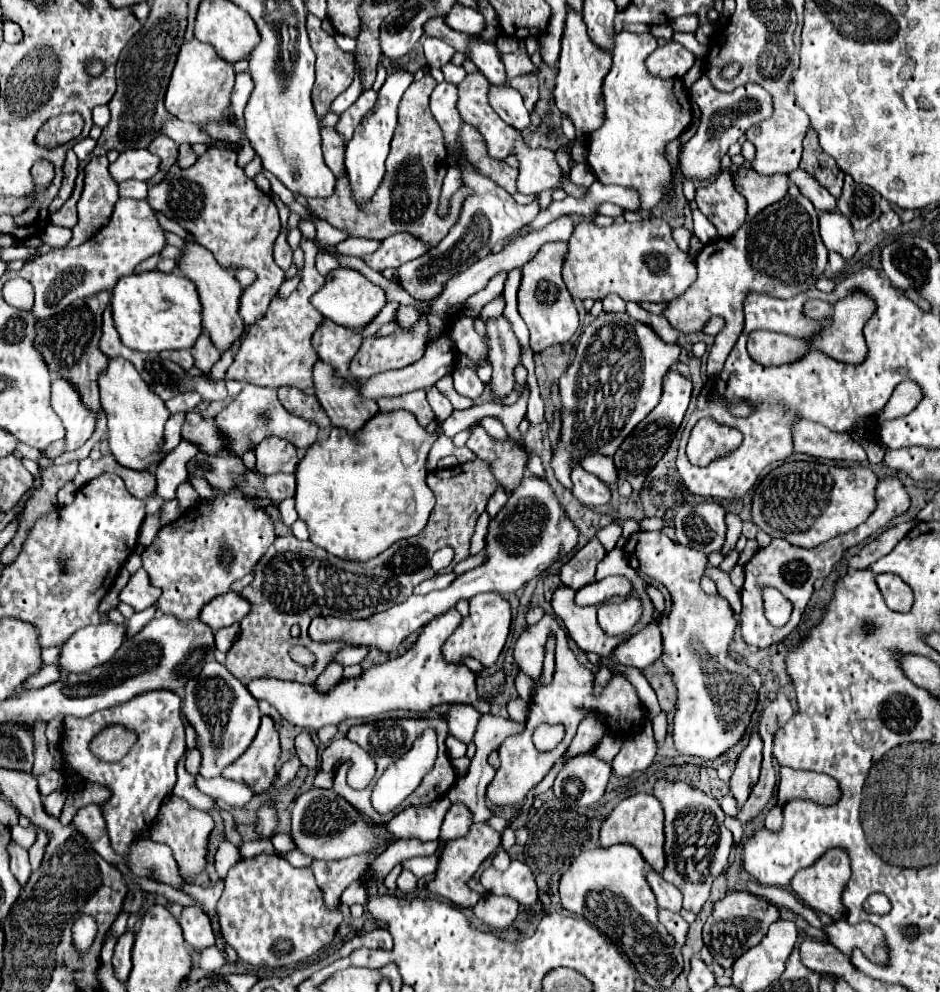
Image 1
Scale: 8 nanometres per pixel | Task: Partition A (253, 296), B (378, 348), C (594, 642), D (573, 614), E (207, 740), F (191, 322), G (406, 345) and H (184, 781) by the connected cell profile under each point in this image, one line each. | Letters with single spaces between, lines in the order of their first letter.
A
B G
C D
E
F
H

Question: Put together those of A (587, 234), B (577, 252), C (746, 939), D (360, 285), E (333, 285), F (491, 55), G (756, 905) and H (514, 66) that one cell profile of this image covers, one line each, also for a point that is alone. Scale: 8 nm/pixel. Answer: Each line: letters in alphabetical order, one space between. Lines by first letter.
A B
C G
D E
F
H

